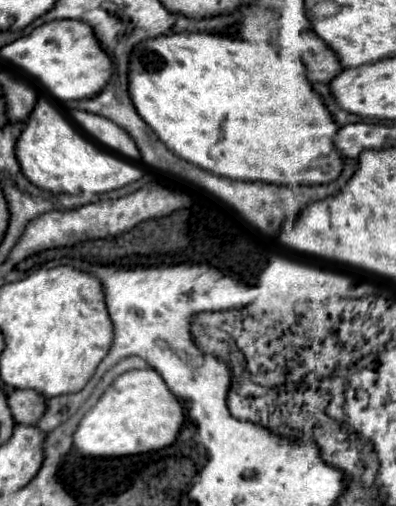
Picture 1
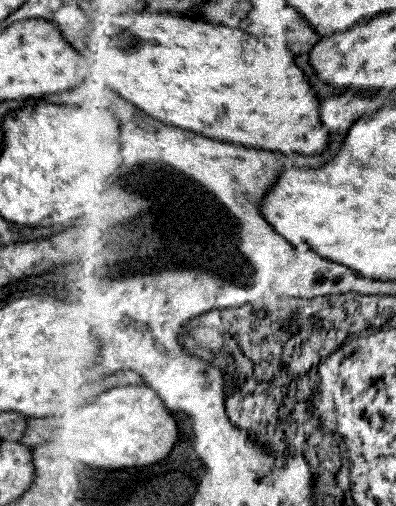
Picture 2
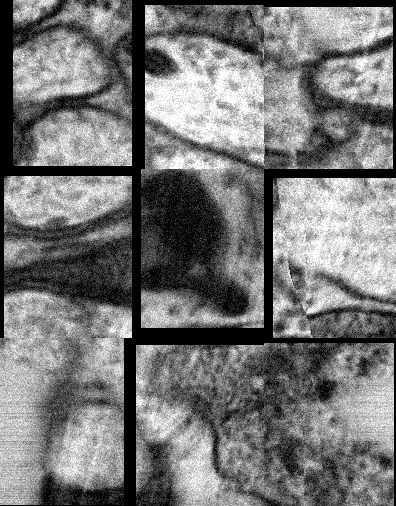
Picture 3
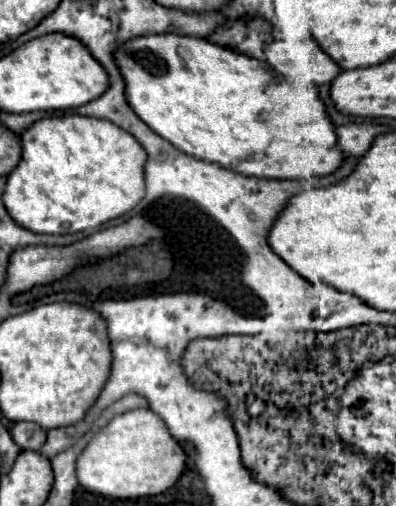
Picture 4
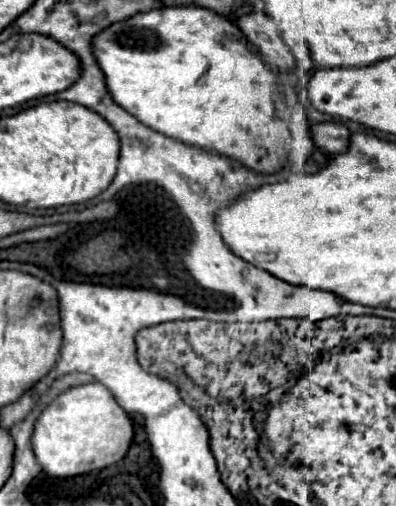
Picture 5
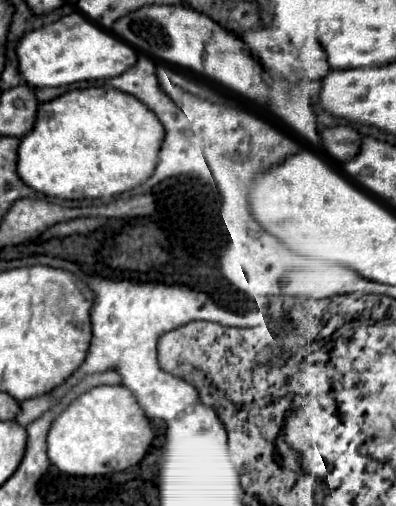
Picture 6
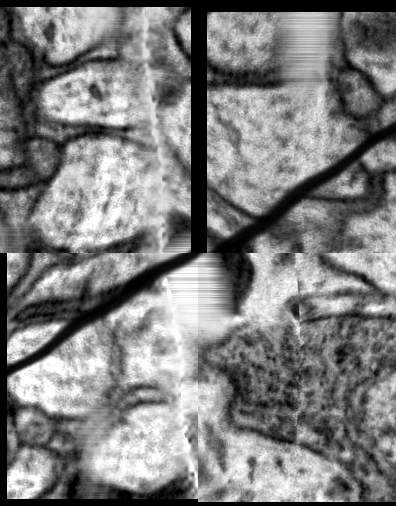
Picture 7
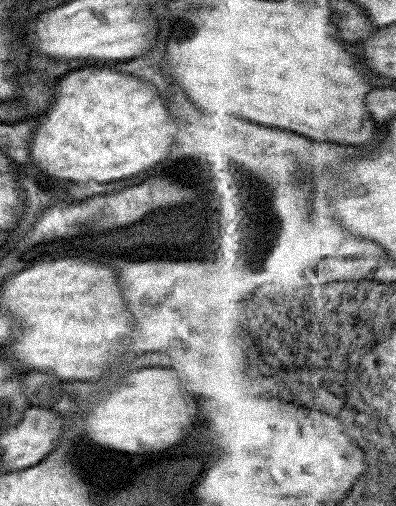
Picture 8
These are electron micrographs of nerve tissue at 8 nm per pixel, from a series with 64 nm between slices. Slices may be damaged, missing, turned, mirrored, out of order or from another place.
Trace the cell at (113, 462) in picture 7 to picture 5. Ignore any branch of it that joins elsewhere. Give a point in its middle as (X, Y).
(84, 431)

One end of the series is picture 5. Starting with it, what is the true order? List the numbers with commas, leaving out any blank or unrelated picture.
5, 6, 3, 4, 2, 1, 8, 7

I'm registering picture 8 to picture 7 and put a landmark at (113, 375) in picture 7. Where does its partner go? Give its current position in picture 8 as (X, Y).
(131, 340)

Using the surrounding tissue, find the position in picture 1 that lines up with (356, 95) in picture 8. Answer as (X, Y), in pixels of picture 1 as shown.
(330, 132)

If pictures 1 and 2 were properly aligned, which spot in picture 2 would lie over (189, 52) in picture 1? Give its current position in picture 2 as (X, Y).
(170, 34)

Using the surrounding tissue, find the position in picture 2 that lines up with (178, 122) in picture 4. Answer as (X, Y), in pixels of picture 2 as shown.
(147, 93)

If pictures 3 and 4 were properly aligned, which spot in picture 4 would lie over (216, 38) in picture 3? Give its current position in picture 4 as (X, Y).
(208, 41)

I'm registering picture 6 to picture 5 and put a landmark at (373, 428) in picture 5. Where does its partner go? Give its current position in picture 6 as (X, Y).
(365, 414)

